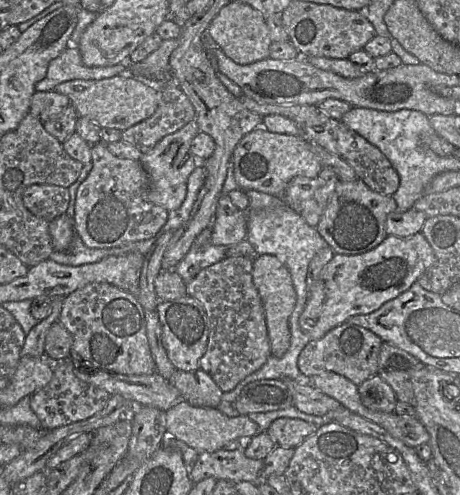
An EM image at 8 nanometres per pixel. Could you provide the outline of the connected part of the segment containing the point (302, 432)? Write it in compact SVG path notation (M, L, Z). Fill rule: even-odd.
M279 418L274 420L265 432L276 446L296 448L313 435L318 428L300 419Z

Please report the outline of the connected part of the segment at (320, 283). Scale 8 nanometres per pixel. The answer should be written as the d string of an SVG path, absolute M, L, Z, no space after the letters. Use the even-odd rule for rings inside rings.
M422 232L407 237L387 235L379 245L364 253L335 254L309 288L299 325L311 340L321 339L334 327L348 322L349 318L372 313L386 302L407 291L434 262L435 253Z

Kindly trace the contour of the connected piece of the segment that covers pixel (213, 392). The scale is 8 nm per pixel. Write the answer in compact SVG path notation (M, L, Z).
M177 370L168 379L183 396L184 402L194 407L217 409L223 392L203 370Z

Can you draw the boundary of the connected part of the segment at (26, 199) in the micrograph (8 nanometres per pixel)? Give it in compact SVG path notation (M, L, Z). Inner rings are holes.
M33 184L24 190L22 201L33 215L50 222L67 211L70 194L62 186Z

